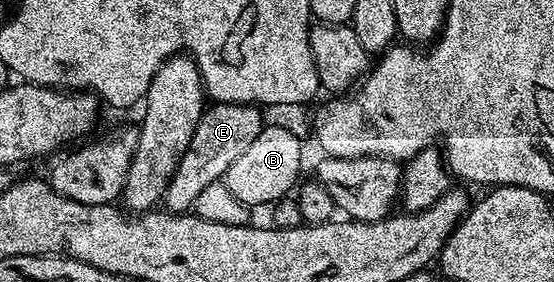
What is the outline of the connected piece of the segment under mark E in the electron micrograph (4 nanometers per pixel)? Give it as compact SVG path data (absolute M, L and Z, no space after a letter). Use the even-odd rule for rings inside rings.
M213 103L202 113L195 127L195 135L181 157L177 170L172 173L163 190L163 205L174 215L184 214L197 202L203 187L224 178L225 172L255 143L255 135L263 128L258 106L253 103Z

